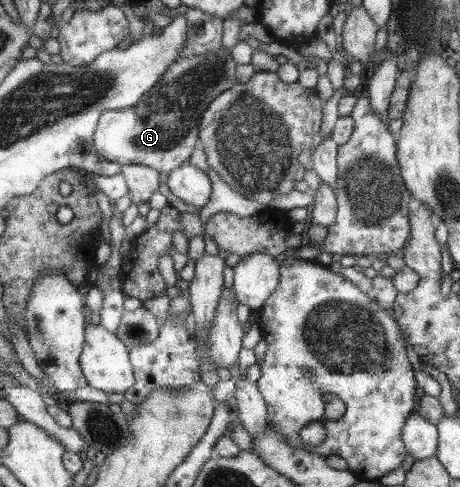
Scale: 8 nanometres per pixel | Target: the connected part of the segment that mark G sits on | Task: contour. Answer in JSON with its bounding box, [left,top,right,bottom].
[94,45,238,174]

